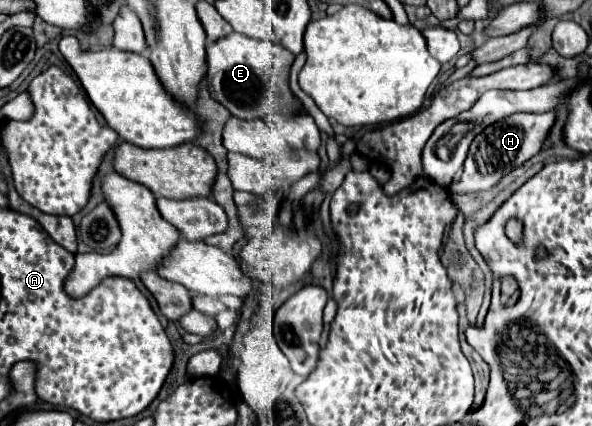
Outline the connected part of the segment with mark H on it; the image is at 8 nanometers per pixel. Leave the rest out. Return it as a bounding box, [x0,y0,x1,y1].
[459,111,555,193]

